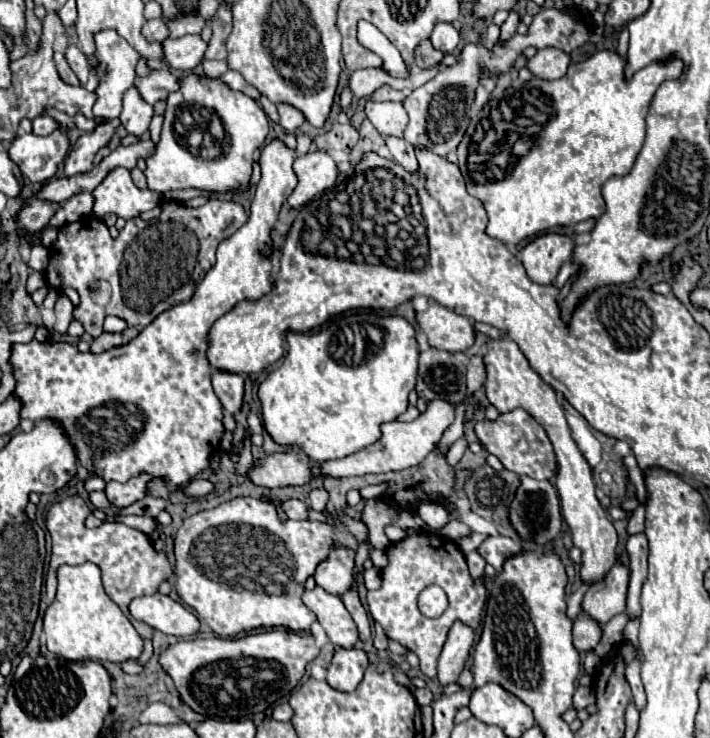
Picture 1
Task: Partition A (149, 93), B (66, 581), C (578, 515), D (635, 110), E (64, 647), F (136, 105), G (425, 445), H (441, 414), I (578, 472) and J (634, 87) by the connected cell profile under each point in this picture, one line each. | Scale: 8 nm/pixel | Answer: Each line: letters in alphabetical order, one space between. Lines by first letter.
A
B E
C I
D J
F
G H

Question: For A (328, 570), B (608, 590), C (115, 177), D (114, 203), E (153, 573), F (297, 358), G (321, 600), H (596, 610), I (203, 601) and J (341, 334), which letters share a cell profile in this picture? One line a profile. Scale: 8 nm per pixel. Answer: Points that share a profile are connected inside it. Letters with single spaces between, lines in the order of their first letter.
A
B H
C D
E
F J
G
I

